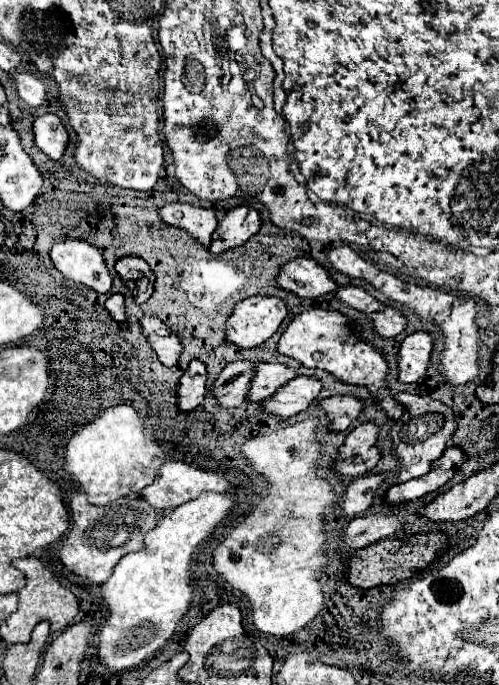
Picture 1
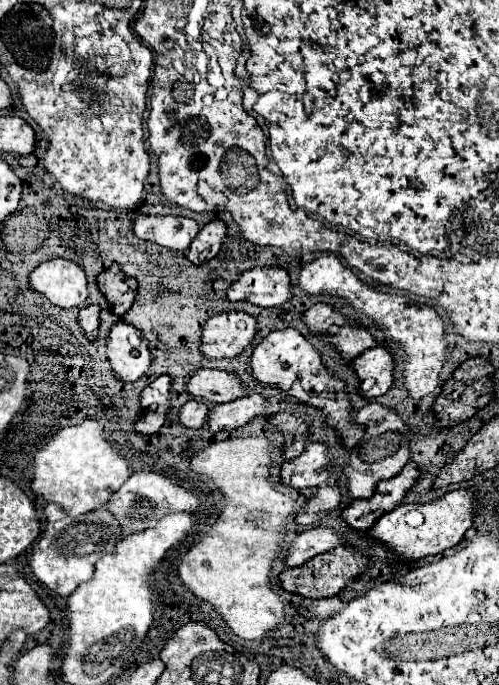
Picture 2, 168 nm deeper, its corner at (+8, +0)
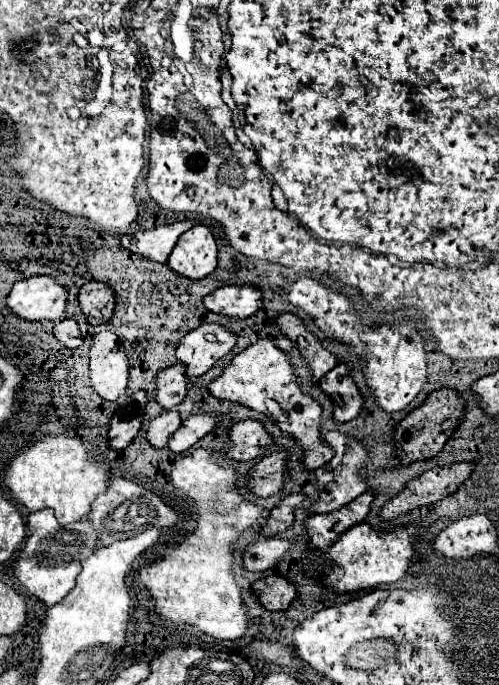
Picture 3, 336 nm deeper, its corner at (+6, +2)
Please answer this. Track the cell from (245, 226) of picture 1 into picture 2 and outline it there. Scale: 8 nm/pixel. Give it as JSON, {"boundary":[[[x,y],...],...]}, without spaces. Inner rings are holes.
{"boundary":[[[216,219],[216,221],[210,221],[208,225],[204,225],[200,231],[198,231],[198,237],[190,243],[188,251],[184,253],[186,259],[194,265],[200,265],[204,261],[210,261],[212,257],[218,255],[218,249],[220,249],[220,241],[224,241],[226,237],[226,225]]]}

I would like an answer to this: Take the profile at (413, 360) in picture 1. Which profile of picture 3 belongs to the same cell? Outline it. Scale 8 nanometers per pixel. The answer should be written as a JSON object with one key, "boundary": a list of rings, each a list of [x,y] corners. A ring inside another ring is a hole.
{"boundary":[[[338,363],[326,377],[320,379],[320,387],[336,399],[334,419],[350,421],[364,409],[364,397],[354,383],[352,371],[346,363]]]}

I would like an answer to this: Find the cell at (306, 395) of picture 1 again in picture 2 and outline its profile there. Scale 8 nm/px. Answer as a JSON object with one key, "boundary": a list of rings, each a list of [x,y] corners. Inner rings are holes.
{"boundary":[[[258,393],[242,397],[242,399],[234,399],[234,401],[224,403],[224,405],[214,405],[214,407],[210,407],[206,427],[212,433],[216,433],[218,429],[232,431],[232,429],[242,427],[248,421],[252,421],[264,409],[266,409],[266,399]]]}

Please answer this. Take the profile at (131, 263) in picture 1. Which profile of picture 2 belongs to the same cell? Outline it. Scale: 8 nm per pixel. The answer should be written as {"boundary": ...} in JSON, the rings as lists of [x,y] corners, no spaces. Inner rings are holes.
{"boundary":[[[112,265],[110,269],[104,269],[98,277],[96,277],[96,283],[100,287],[100,291],[104,293],[104,299],[110,303],[110,305],[116,305],[118,299],[132,291],[134,287],[134,281],[132,279],[126,279],[124,273],[118,269],[118,265]]]}

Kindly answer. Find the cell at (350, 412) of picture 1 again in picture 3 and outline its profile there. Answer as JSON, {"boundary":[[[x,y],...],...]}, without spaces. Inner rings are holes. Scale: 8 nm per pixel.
{"boundary":[[[256,419],[234,423],[230,429],[230,439],[232,445],[226,455],[236,461],[252,461],[260,455],[266,455],[274,447],[272,435]]]}

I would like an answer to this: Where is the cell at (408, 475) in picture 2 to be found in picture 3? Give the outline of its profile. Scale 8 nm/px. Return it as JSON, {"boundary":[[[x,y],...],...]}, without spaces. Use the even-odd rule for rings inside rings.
{"boundary":[[[366,491],[356,501],[348,503],[346,507],[342,507],[338,511],[316,513],[316,515],[308,517],[306,527],[308,527],[310,547],[328,549],[330,545],[334,545],[342,533],[346,533],[350,527],[362,523],[368,517],[372,501],[374,501],[374,495],[370,491]]]}

